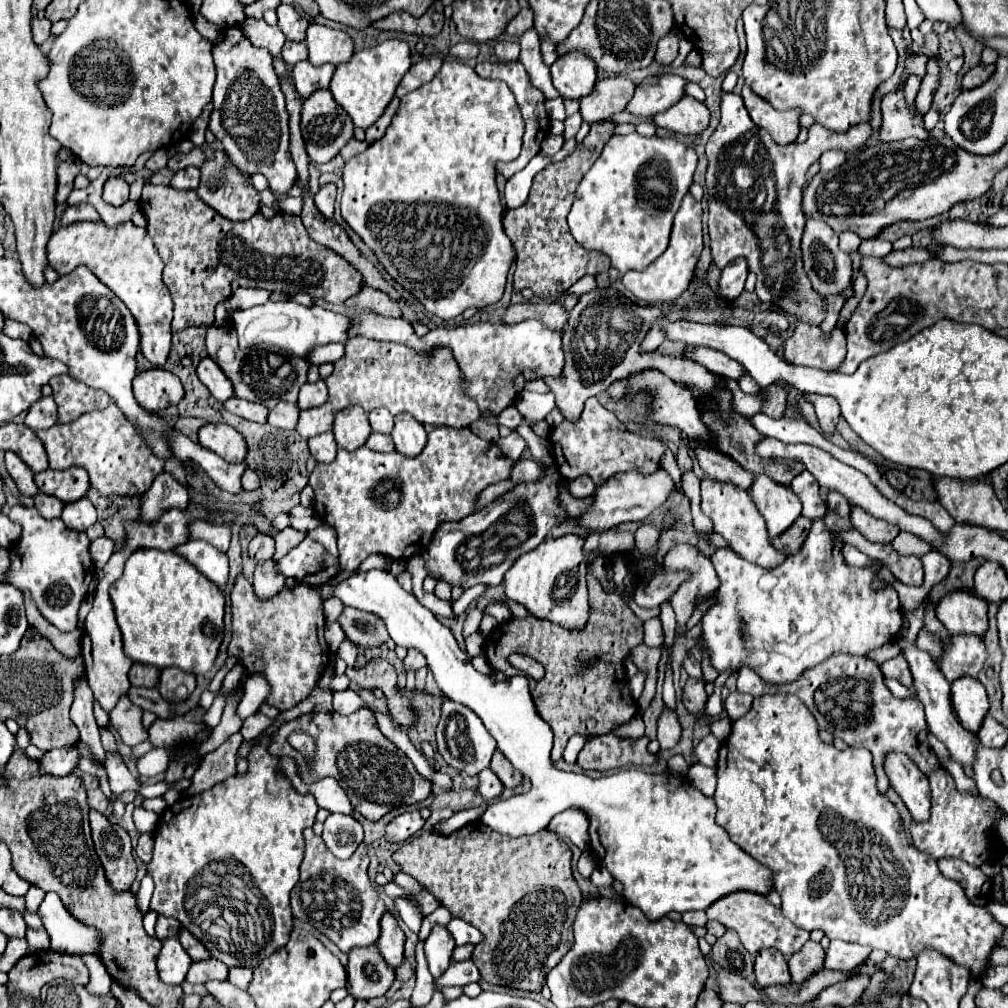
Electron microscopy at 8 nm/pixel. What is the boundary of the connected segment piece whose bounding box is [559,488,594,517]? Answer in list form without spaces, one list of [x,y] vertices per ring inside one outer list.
[[[565,488],[559,491],[560,504],[564,506],[569,517],[578,517],[584,513],[594,502],[594,496],[585,499],[574,498]]]

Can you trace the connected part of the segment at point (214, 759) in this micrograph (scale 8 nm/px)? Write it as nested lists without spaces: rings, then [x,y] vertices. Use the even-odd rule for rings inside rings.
[[[236,732],[220,748],[206,754],[200,768],[194,772],[192,784],[186,790],[186,794],[196,796],[204,790],[208,790],[210,786],[234,776],[236,774],[236,752],[238,752],[240,744],[242,744],[242,736],[240,736],[240,732]]]

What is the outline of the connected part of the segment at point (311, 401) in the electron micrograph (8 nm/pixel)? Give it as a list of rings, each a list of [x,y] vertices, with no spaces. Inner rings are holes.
[[[318,380],[316,384],[306,382],[306,384],[300,388],[298,406],[300,406],[302,410],[322,406],[326,400],[328,400],[328,388],[326,388],[326,382],[324,382],[324,380]]]

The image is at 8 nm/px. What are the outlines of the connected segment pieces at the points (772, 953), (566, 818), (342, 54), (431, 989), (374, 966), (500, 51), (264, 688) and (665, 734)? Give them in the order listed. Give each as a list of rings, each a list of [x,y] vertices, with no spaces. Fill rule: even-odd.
[[[774,948],[760,950],[754,960],[754,972],[760,988],[790,984],[788,960],[780,954],[780,950],[774,950]]]
[[[566,810],[556,814],[548,824],[548,830],[558,836],[570,838],[582,850],[588,848],[588,818],[580,810]]]
[[[310,24],[306,44],[310,50],[310,62],[314,66],[332,62],[334,66],[344,64],[354,54],[354,42],[344,30],[334,30],[322,24]]]
[[[420,940],[416,946],[416,988],[412,992],[410,1002],[414,1006],[424,1006],[430,1002],[434,992],[436,992],[436,978],[428,970],[426,954],[424,954],[424,940]]]
[[[378,946],[352,948],[348,952],[348,992],[354,1000],[384,996],[394,982],[394,970],[384,962]]]
[[[500,40],[498,44],[496,44],[496,56],[500,58],[500,60],[516,60],[518,58],[518,54],[520,54],[520,46],[518,46],[518,42],[510,42],[510,40]]]
[[[250,674],[244,682],[244,694],[236,706],[238,718],[246,720],[256,712],[256,708],[268,698],[270,694],[270,684],[262,674]]]
[[[664,708],[658,718],[658,742],[662,750],[670,750],[680,742],[682,726],[678,722],[678,712],[672,708]]]

